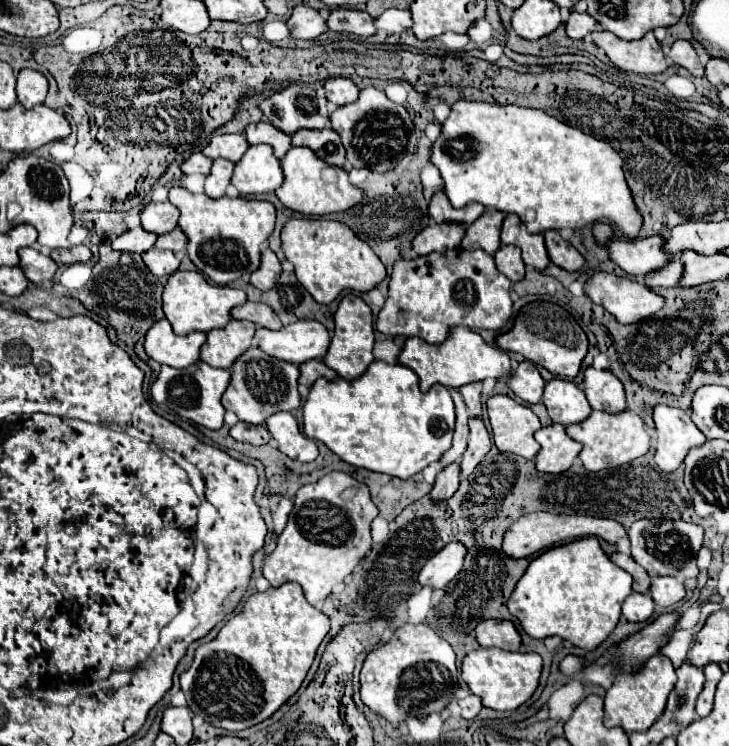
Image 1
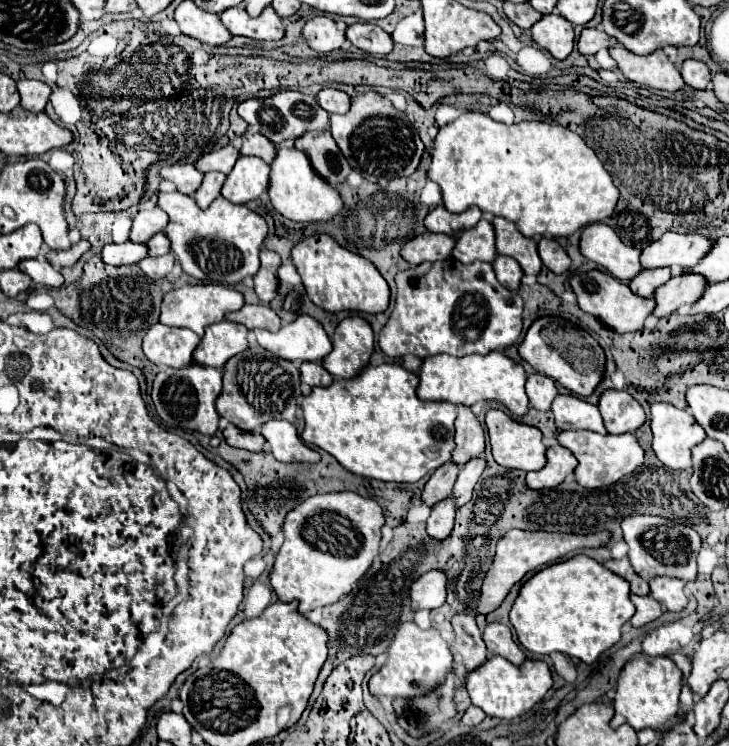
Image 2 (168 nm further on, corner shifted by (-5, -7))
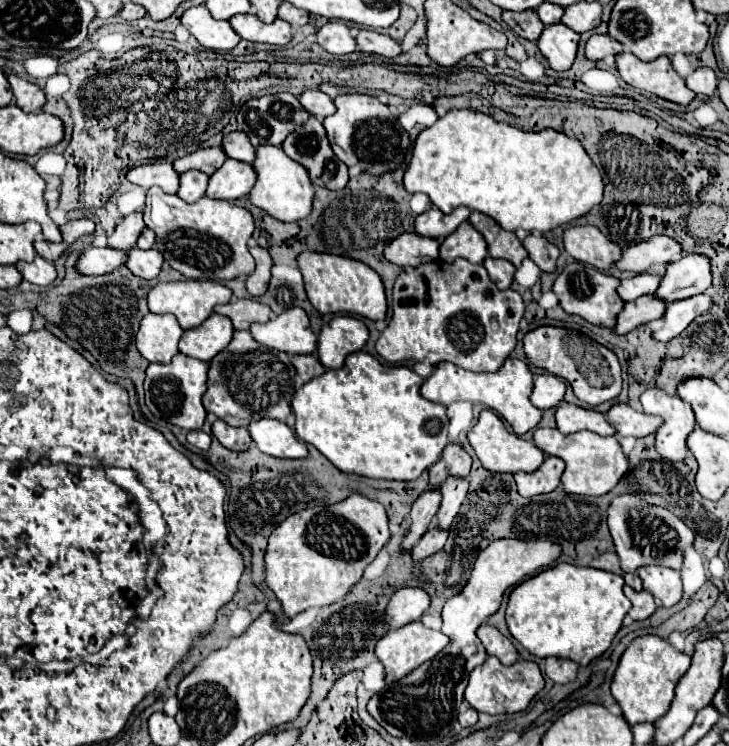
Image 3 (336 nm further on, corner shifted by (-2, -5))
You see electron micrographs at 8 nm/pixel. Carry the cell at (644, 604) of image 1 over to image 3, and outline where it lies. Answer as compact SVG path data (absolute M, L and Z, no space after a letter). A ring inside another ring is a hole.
M625 585L625 595L627 595L627 599L633 603L633 607L631 607L631 611L629 611L629 615L631 615L631 619L635 619L635 621L645 621L645 619L649 619L653 613L655 613L655 609L657 609L657 605L655 605L655 599L653 599L653 595L651 593L647 593L647 591L635 591L635 589L631 589L631 587L627 587Z

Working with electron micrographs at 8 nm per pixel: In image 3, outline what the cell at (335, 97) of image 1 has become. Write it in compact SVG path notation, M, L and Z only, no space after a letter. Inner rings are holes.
M305 89L299 95L299 101L313 115L317 115L317 113L321 113L321 115L333 115L333 111L335 111L333 99L329 95L325 95L323 91L317 91L317 89Z

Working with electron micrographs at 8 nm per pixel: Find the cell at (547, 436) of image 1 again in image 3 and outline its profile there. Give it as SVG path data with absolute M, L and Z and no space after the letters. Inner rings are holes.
M549 455L537 471L533 471L533 473L515 473L517 489L523 497L549 493L549 491L557 489L557 485L561 483L563 469L565 469L565 461Z

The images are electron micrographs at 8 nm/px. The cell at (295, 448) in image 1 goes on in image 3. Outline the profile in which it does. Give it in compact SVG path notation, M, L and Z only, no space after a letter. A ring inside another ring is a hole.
M259 419L249 425L249 433L251 433L257 449L271 457L301 459L301 457L309 455L307 445L283 421Z

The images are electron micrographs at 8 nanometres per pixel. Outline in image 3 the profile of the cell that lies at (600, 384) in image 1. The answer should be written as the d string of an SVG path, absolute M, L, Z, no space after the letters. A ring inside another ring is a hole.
M615 403L607 411L607 423L615 427L617 435L631 435L631 437L645 437L649 433L655 433L661 425L661 417L647 415L643 411L635 411L629 403Z

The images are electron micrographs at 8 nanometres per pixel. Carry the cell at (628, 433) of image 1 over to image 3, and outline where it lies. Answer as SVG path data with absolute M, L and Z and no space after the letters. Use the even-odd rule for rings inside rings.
M537 429L533 441L537 447L545 451L545 455L555 455L567 463L565 473L561 477L561 483L567 493L593 495L593 497L603 495L611 491L629 469L629 459L623 453L617 437L601 437L591 431L563 435L559 429Z

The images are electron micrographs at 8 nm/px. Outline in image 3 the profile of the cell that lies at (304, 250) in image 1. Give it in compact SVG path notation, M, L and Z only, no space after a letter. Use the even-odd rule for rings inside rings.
M317 251L299 253L297 263L299 263L299 271L303 273L307 297L319 313L349 313L373 321L385 319L387 299L385 299L383 281L369 265L331 253L317 253Z

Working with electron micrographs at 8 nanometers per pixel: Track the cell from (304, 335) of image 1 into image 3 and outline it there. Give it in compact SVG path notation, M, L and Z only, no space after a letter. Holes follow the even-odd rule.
M287 309L269 323L253 323L251 335L265 347L285 351L287 355L315 355L317 337L311 331L309 317L303 309Z

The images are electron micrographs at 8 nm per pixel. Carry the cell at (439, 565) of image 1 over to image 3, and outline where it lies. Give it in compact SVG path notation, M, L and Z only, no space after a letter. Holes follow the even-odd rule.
M401 587L385 609L385 621L389 627L403 627L409 621L417 621L431 605L431 597L421 587Z

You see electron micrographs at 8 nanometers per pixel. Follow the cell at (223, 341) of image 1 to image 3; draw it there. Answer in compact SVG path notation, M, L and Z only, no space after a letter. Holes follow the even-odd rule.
M213 313L199 327L185 331L179 343L179 351L183 355L189 355L201 361L209 361L213 359L213 355L217 355L229 345L229 341L233 339L233 333L235 329L229 317Z

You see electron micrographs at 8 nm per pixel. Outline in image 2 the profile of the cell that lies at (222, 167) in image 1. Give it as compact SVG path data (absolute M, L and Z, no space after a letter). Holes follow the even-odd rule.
M216 171L204 173L202 185L194 193L194 201L200 209L206 209L216 197L220 197L220 189L224 185L224 179L226 179L224 173L216 173Z

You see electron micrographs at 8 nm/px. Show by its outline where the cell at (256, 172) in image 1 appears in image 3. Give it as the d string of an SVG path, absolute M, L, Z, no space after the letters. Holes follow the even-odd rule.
M227 159L223 163L223 167L219 167L211 175L209 187L207 187L207 197L235 201L239 197L245 197L253 189L255 181L257 181L257 175L249 163L241 163L237 159Z

